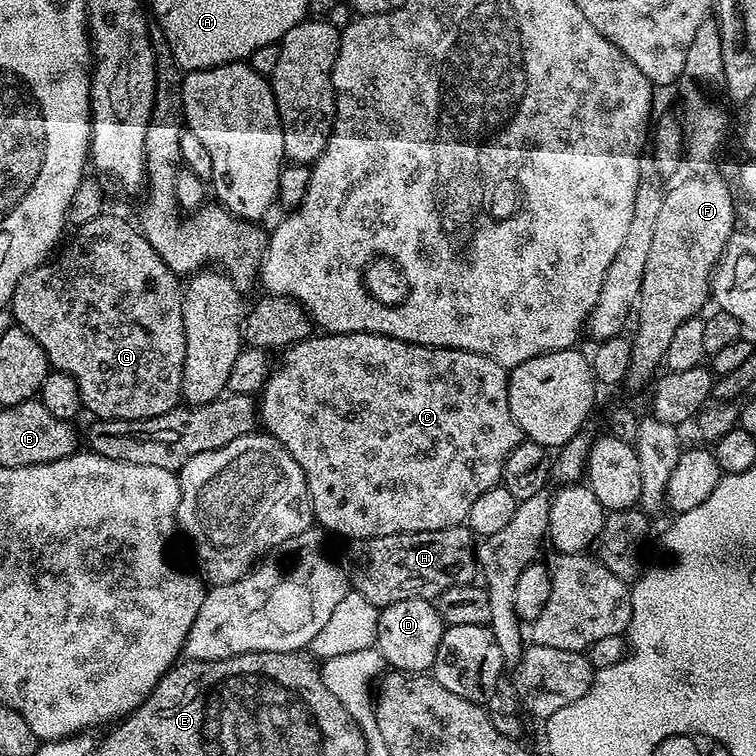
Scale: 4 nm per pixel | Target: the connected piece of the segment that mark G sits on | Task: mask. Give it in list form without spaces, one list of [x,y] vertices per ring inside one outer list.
[[[101,214],[98,218],[94,218],[94,222],[79,225],[75,229],[76,237],[68,245],[66,245],[67,243],[63,245],[63,248],[65,247],[64,253],[60,257],[57,255],[55,258],[38,265],[34,270],[27,272],[14,290],[10,311],[13,321],[22,330],[26,330],[26,334],[30,334],[30,338],[34,338],[34,342],[38,342],[38,346],[42,346],[49,365],[55,371],[65,372],[74,378],[85,413],[93,412],[91,415],[98,420],[145,420],[172,412],[182,400],[180,395],[182,366],[186,358],[186,334],[184,333],[184,319],[182,318],[184,289],[181,277],[172,272],[170,266],[166,266],[166,262],[162,262],[158,250],[154,250],[154,246],[150,246],[150,242],[135,223],[127,224],[120,216],[108,215]]]

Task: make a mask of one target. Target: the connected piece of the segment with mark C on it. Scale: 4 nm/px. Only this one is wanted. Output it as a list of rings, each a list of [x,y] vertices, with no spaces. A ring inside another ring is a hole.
[[[369,332],[347,334],[313,334],[283,349],[280,365],[271,369],[258,393],[258,420],[263,431],[274,437],[290,454],[306,474],[306,486],[312,503],[315,523],[325,533],[348,536],[349,541],[365,540],[386,534],[402,534],[418,530],[442,530],[455,524],[464,524],[473,537],[483,538],[504,529],[514,514],[516,501],[501,483],[506,458],[520,445],[522,433],[514,414],[502,414],[502,382],[507,381],[509,369],[482,354],[453,348],[431,348],[421,344],[402,342],[398,338],[379,336]]]

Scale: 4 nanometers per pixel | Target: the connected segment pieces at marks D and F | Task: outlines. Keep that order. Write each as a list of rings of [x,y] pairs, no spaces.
[[[406,598],[379,609],[379,613],[375,647],[384,655],[385,665],[397,672],[427,673],[438,654],[438,642],[442,642],[446,627],[435,603],[431,600]]]
[[[692,176],[665,191],[650,255],[646,257],[646,274],[642,274],[642,290],[634,316],[636,333],[630,336],[632,353],[627,387],[640,388],[648,379],[651,381],[657,375],[656,367],[663,365],[674,330],[703,313],[704,303],[710,300],[712,272],[737,224],[736,202],[720,176]]]

